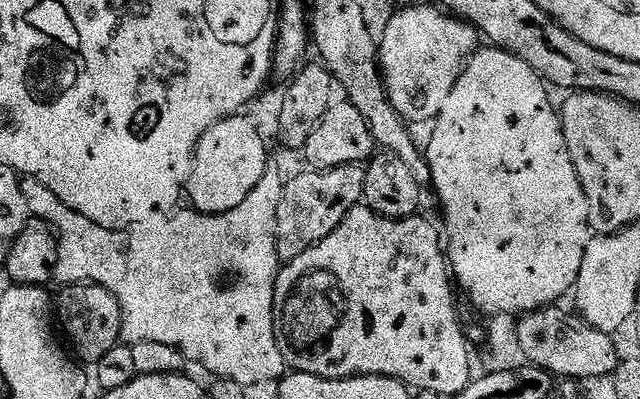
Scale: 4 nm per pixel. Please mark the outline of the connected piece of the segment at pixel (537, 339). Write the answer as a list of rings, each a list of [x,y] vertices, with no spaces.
[[[563,306],[539,308],[536,312],[524,312],[518,317],[515,328],[526,363],[550,372],[555,378],[567,376],[563,378],[571,382],[613,377],[621,361],[613,336],[595,329],[578,314],[567,316],[566,310],[559,307]]]

